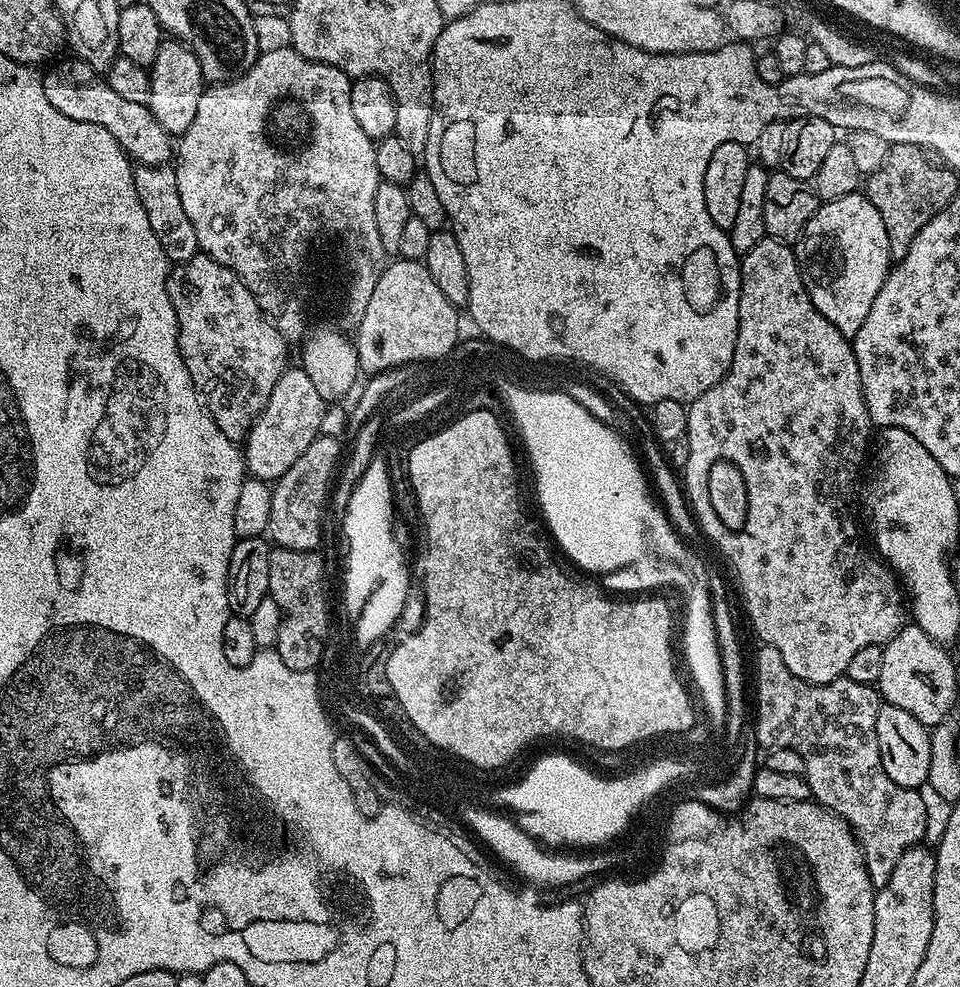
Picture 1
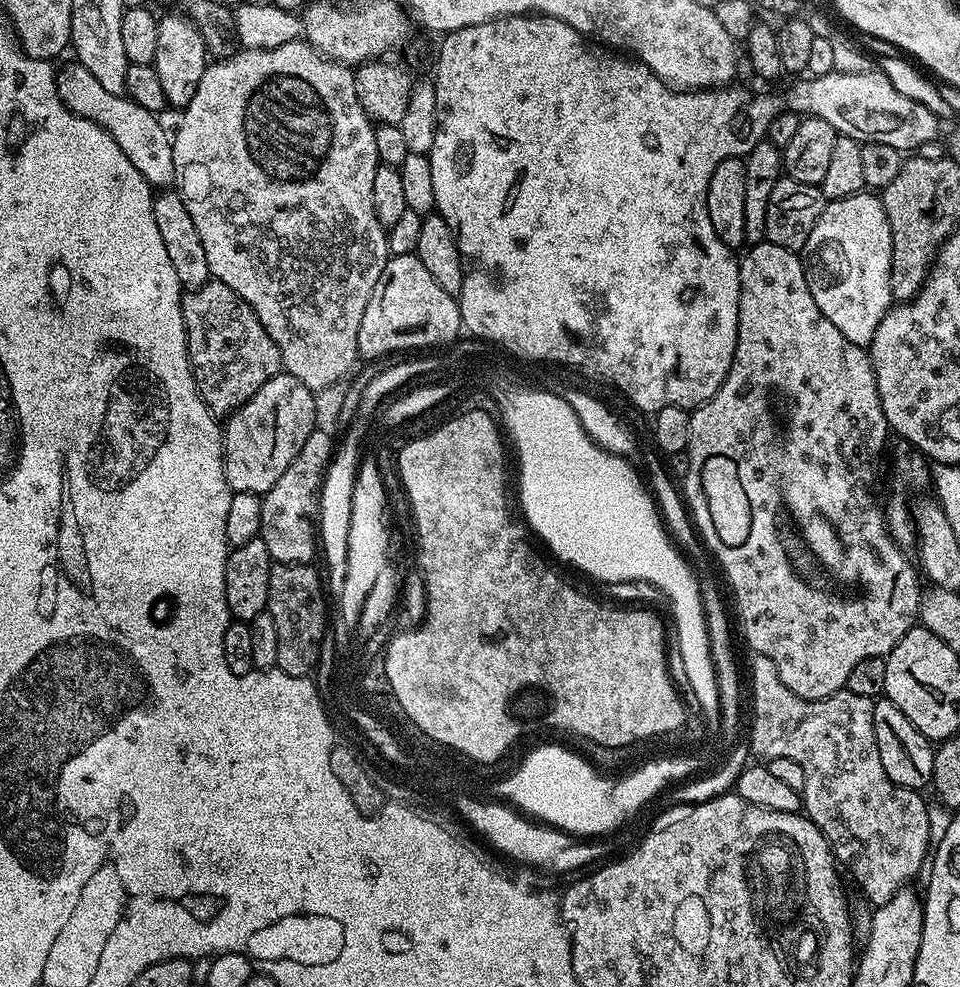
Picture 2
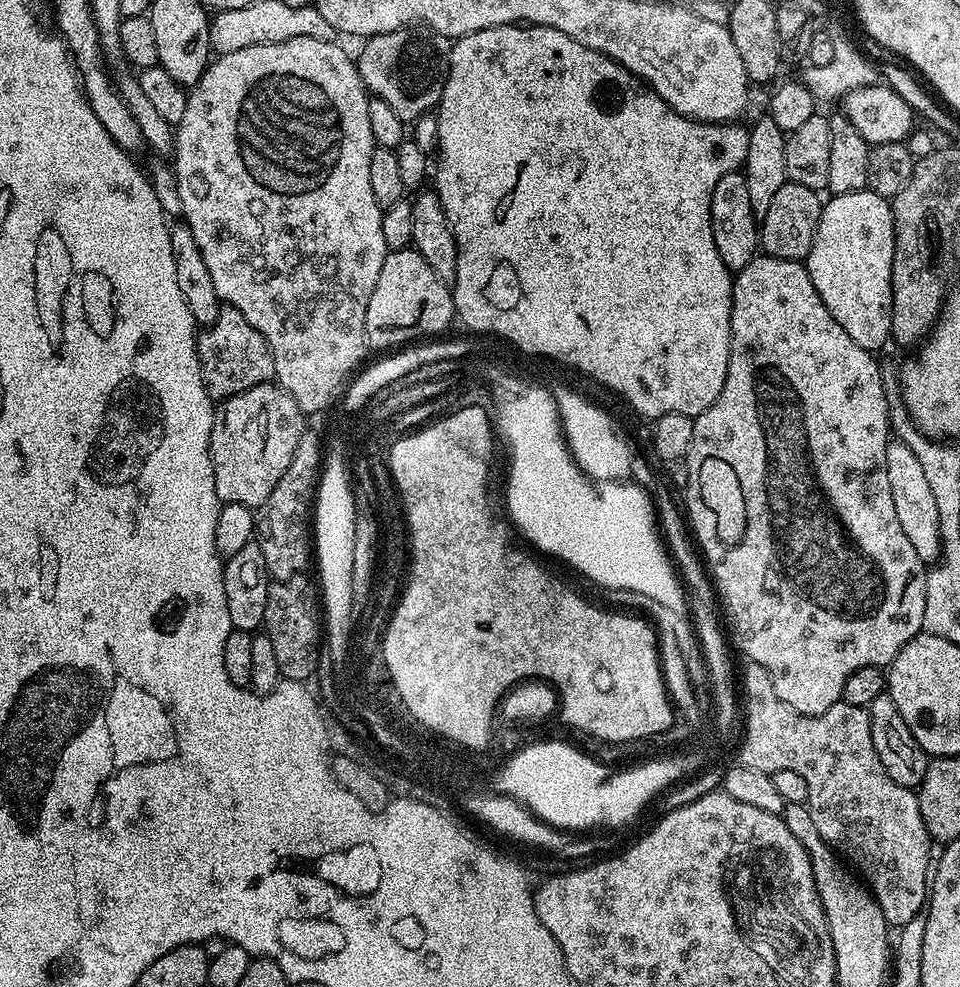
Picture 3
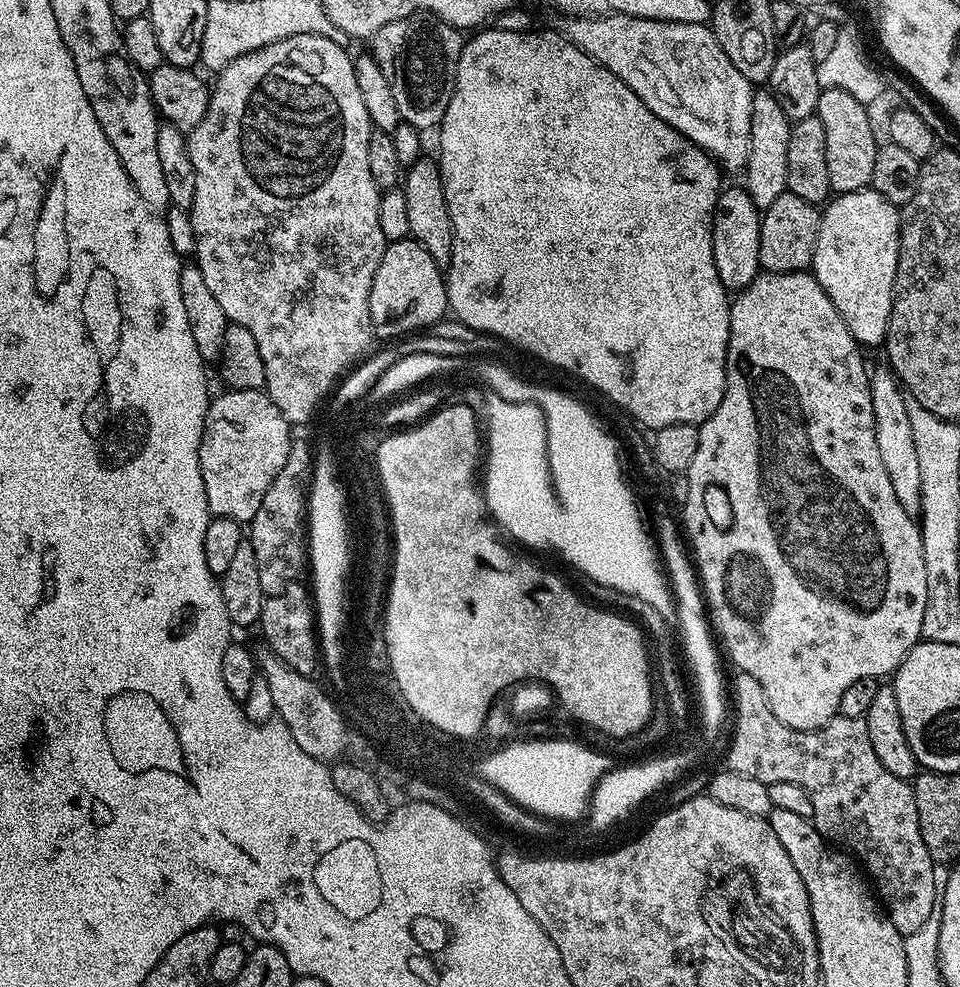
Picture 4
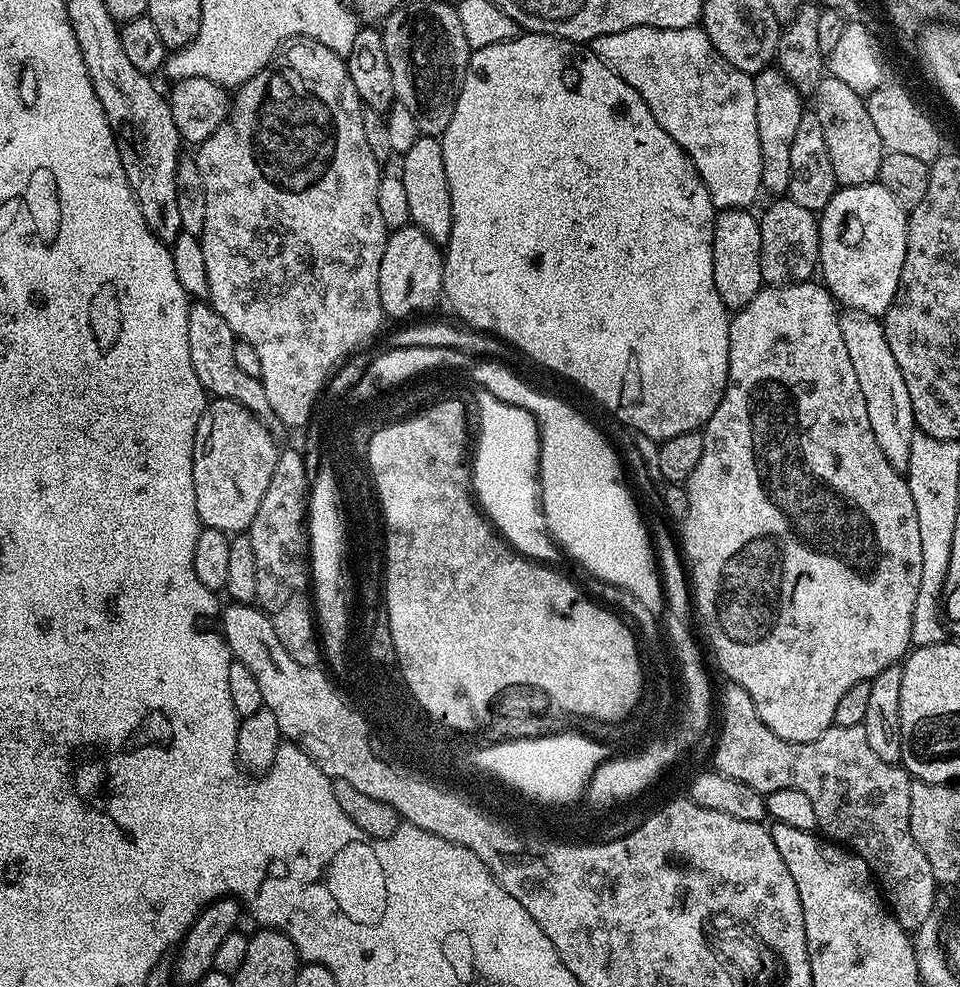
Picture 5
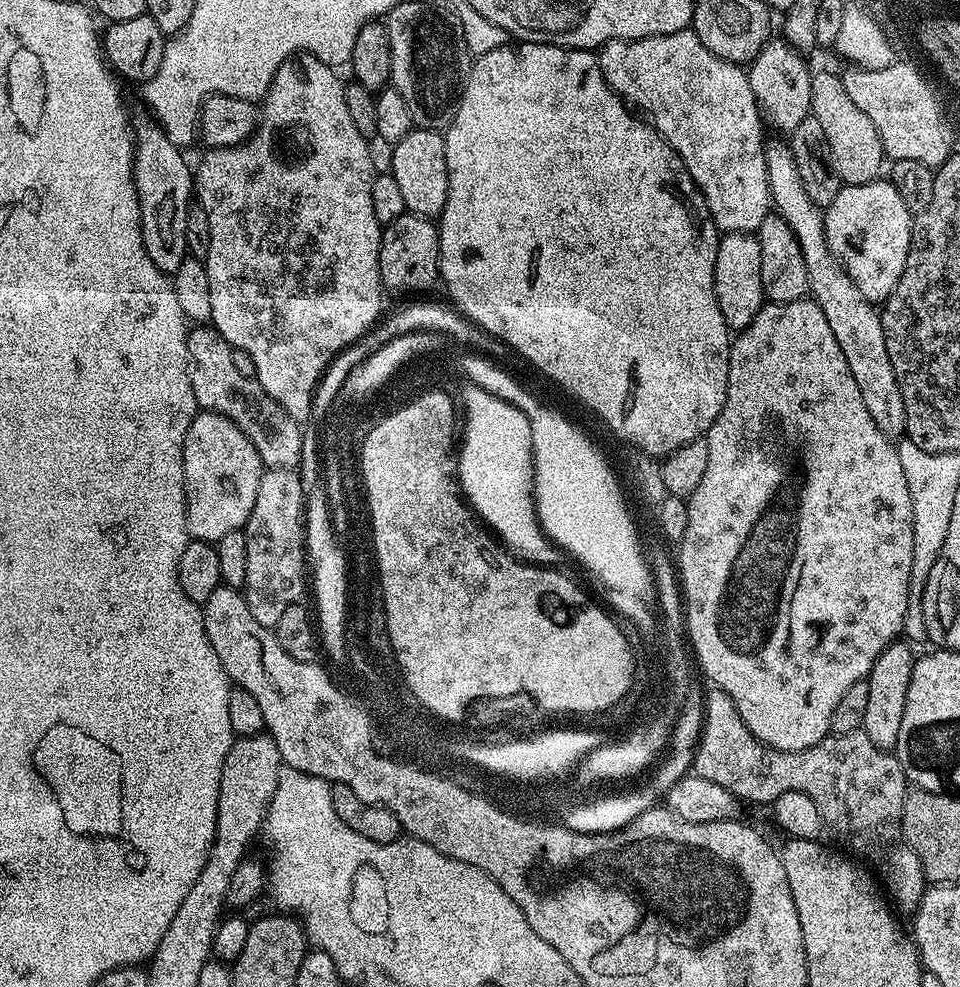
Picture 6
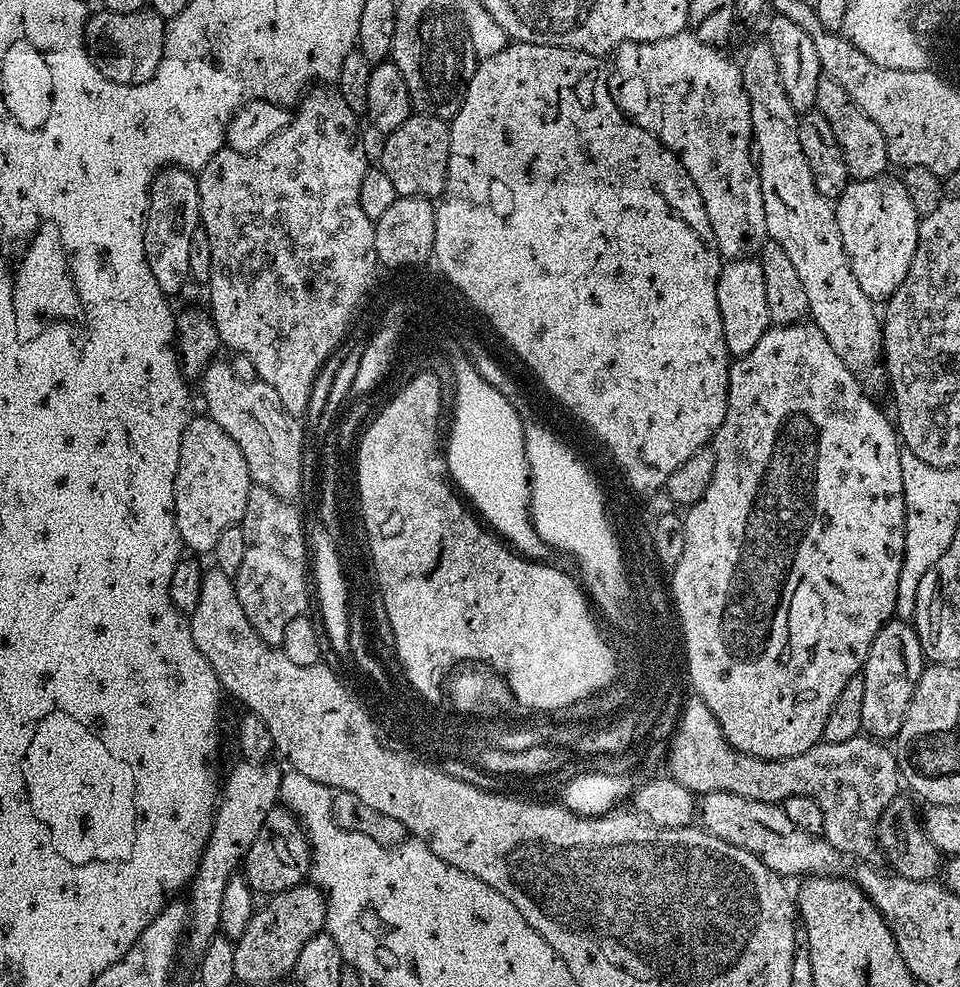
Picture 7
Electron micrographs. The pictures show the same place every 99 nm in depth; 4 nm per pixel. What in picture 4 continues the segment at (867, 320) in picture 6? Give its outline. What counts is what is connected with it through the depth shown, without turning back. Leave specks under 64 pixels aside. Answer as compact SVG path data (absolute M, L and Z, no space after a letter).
M887 367L869 375L870 402L874 402L874 426L878 438L878 455L886 466L886 474L902 502L902 510L916 514L920 510L922 498L922 477L918 467L918 453L914 447L914 434L910 431L910 414L906 414L906 396L895 372Z

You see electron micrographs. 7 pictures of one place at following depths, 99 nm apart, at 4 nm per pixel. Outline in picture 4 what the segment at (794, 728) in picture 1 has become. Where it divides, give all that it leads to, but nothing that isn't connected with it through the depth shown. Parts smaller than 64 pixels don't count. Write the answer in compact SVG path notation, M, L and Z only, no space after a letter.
M740 672L737 677L736 729L732 732L732 745L729 743L726 748L726 767L738 774L750 774L750 778L758 778L758 782L763 784L768 784L771 778L802 786L814 805L812 825L825 840L859 861L863 871L874 881L875 891L887 909L890 922L894 922L894 930L903 936L913 934L924 925L933 909L935 863L930 858L930 850L926 850L926 842L922 842L912 784L902 778L894 778L894 774L882 766L878 754L874 754L874 746L870 746L870 730L866 730L863 716L846 718L837 714L821 728L794 730L786 726L786 722L778 722L778 718L774 718L774 710L770 710L766 694L762 694L762 686L758 686L750 674Z

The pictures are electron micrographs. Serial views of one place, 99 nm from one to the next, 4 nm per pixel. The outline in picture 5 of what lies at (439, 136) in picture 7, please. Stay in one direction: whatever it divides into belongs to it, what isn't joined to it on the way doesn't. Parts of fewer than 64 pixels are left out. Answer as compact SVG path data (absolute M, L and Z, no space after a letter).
M423 134L402 154L404 165L398 168L402 186L406 189L410 206L410 221L422 229L437 246L447 245L452 233L454 214L450 206L450 186L446 182L446 166L442 162L442 146L439 139Z

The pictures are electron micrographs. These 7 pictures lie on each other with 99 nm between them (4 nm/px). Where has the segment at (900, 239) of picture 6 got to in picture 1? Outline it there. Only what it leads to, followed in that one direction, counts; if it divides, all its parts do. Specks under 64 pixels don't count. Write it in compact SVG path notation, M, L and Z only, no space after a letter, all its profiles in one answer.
M855 192L846 198L821 203L798 241L798 259L804 285L817 310L843 336L856 336L862 322L866 322L866 314L870 314L870 306L874 306L874 298L878 298L878 290L882 290L882 282L888 277L890 267L886 226L867 195Z

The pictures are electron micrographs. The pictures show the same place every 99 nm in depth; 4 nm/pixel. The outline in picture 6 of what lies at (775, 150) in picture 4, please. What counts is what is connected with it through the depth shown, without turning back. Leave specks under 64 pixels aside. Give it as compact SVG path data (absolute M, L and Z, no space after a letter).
M772 38L754 58L747 69L750 90L754 90L754 98L758 102L761 113L766 117L767 123L784 134L790 134L812 111L810 94L812 93L813 69L803 55L788 45L783 38Z

